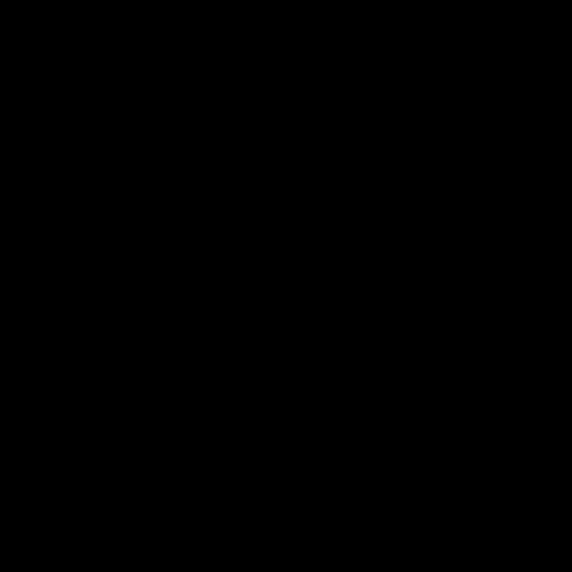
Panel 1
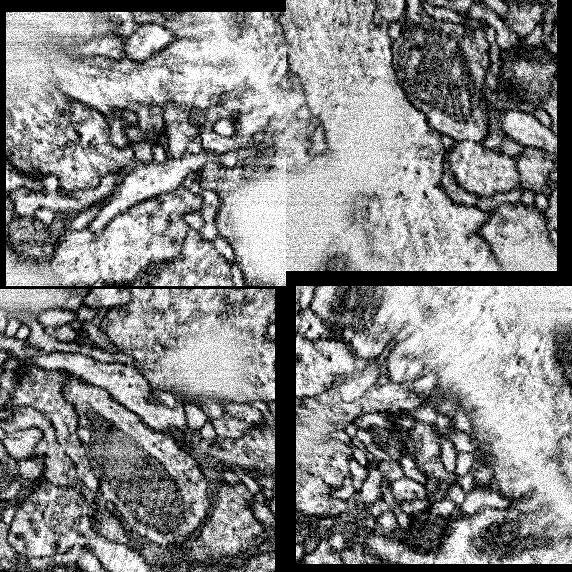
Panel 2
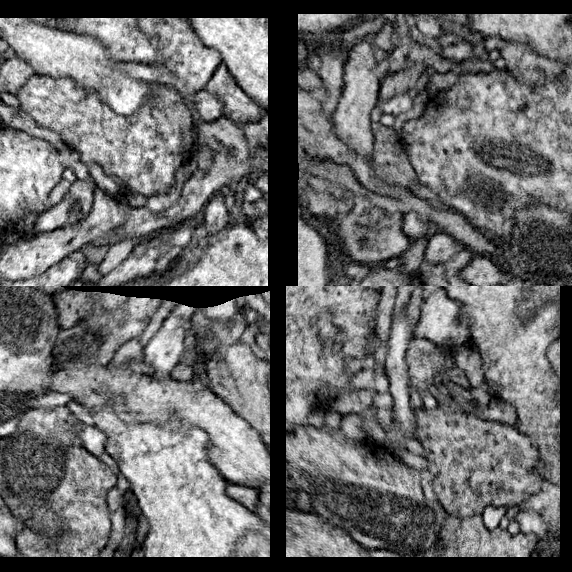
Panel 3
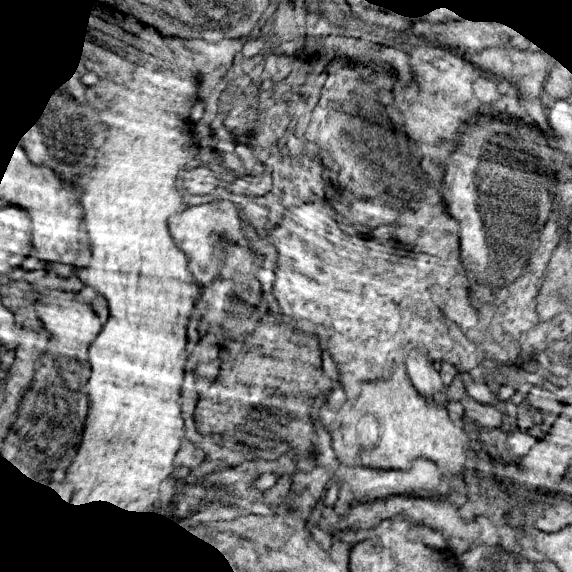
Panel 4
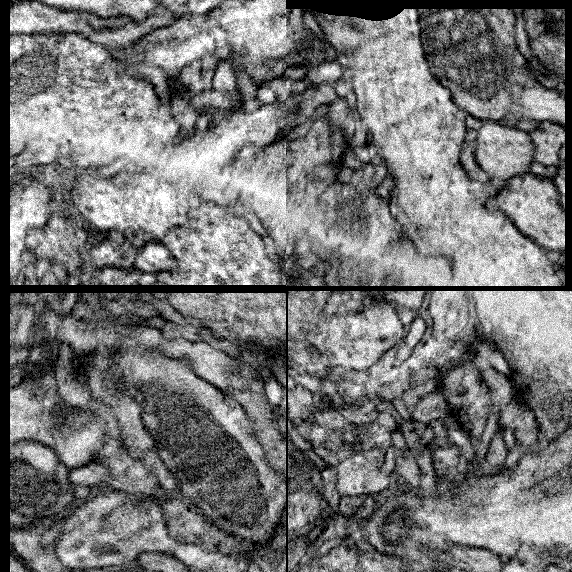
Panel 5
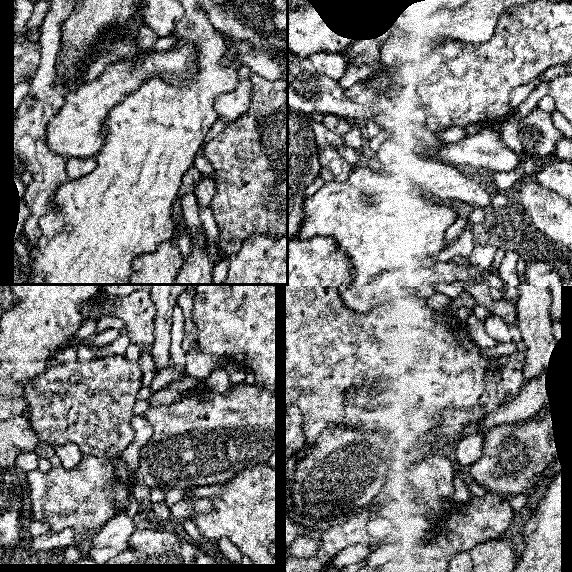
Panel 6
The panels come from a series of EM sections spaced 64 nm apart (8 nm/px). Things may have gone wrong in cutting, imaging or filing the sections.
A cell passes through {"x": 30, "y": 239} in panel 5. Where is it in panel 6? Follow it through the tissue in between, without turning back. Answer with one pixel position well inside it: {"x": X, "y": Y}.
{"x": 508, "y": 272}

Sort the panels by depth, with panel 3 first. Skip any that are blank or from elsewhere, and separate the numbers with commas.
3, 6, 4, 2, 5

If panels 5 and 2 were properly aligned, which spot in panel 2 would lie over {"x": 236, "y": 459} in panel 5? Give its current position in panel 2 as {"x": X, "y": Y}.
{"x": 154, "y": 473}

